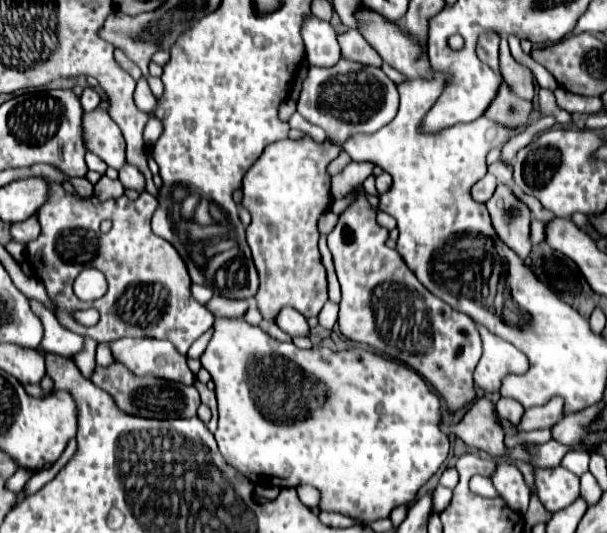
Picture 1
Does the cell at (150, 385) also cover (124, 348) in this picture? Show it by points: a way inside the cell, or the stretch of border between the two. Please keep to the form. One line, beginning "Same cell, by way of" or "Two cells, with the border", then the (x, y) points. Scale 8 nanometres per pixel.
Two cells, with the border (115, 360), (129, 367), (130, 371), (133, 371), (136, 375), (153, 375), (162, 377), (162, 379), (185, 383), (186, 385), (194, 384)

